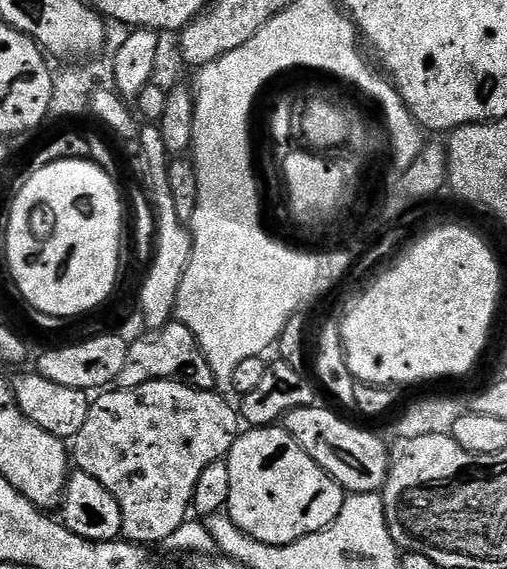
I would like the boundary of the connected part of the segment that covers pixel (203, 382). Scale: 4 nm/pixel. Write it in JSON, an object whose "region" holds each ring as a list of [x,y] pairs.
{"region":[[[178,320],[167,322],[161,330],[145,333],[145,338],[129,341],[126,352],[126,364],[122,364],[122,372],[116,377],[115,385],[122,390],[138,388],[147,382],[166,380],[185,382],[196,390],[216,390],[214,368],[210,368],[210,360],[206,360],[204,349],[198,344],[194,332],[186,328]]]}

